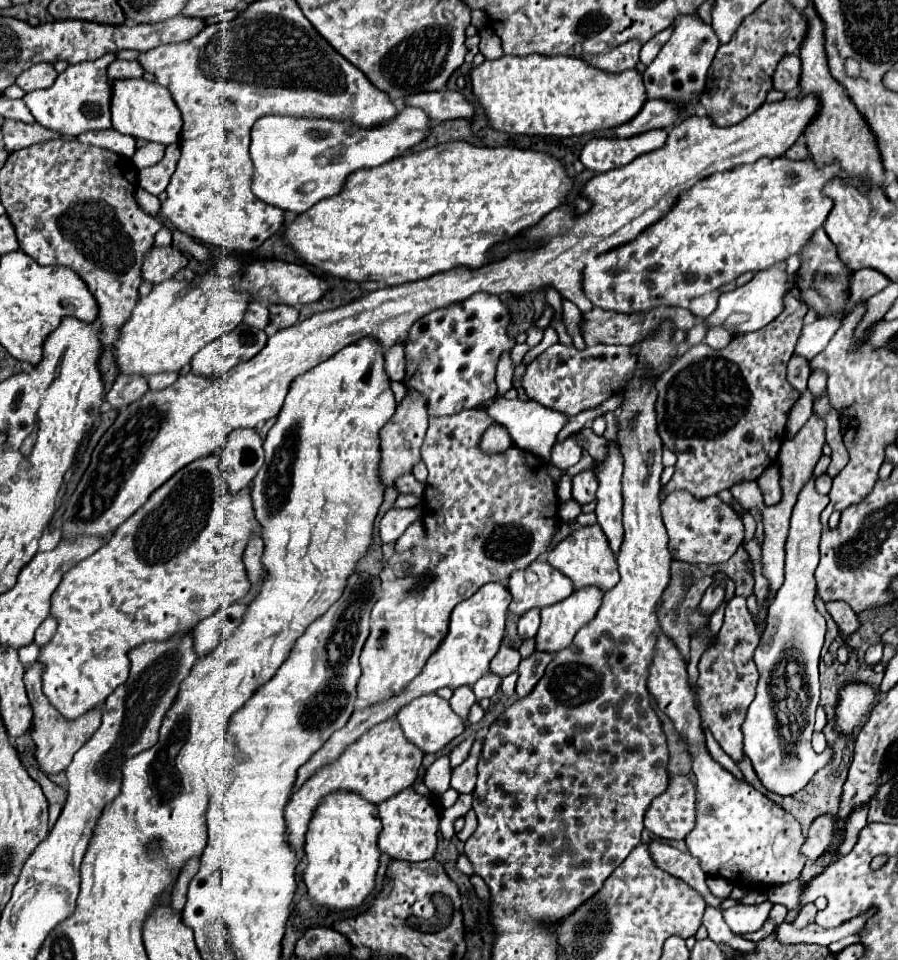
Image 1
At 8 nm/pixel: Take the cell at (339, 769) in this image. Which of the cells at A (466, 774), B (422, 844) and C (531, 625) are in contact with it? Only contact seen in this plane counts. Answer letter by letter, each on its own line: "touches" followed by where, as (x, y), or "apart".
A: apart
B: touches (396, 794)
C: apart

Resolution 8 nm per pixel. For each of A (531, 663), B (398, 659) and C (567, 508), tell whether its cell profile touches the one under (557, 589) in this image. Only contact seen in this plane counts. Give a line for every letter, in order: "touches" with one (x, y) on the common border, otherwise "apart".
A: apart
B: touches (511, 573)
C: apart

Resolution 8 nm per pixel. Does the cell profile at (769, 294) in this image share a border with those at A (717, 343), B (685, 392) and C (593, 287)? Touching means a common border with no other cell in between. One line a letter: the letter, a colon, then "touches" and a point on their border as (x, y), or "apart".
A: touches (723, 327)
B: touches (776, 316)
C: touches (769, 267)

